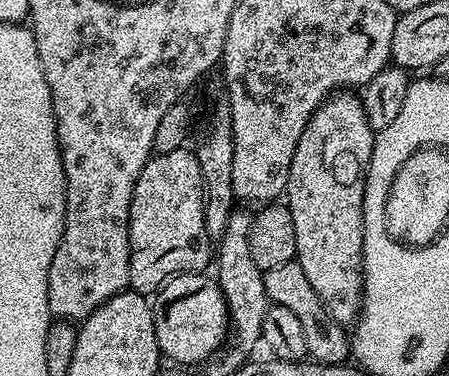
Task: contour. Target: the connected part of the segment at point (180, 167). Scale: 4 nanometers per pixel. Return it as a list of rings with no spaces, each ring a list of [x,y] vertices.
[[[181,148],[163,154],[155,153],[136,180],[130,205],[130,285],[129,289],[147,296],[157,295],[164,283],[178,274],[196,274],[212,262],[212,239],[204,228],[204,192],[197,153]]]

